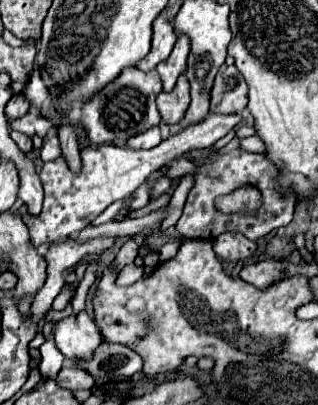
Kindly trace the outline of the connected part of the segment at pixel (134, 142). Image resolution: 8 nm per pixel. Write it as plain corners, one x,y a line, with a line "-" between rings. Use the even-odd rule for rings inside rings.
151,128
149,132
143,132
141,136
133,136
127,140
127,148
153,148
161,142
161,134
159,128

